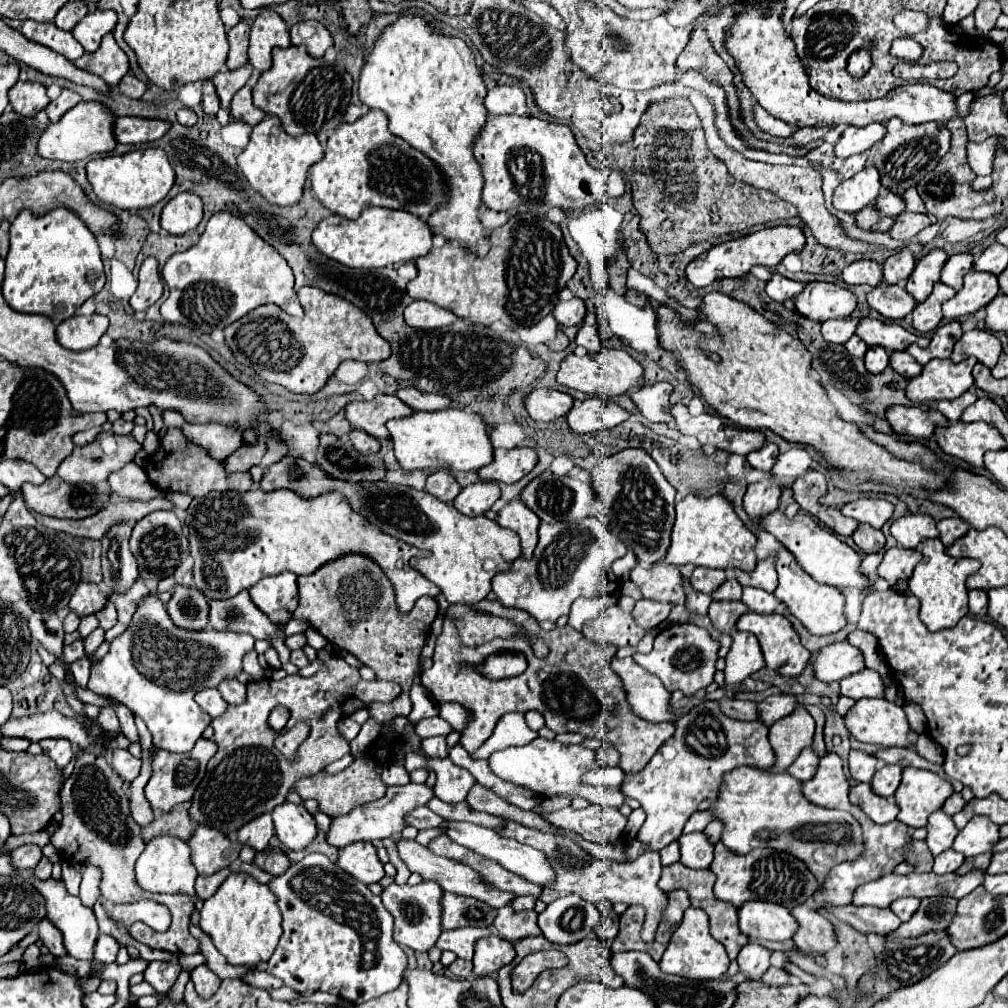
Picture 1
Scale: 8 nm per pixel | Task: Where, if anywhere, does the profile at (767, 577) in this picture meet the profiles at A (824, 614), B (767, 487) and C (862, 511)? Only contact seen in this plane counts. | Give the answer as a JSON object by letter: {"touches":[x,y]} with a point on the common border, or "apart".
{"A":{"touches":[777,574]},"B":"apart","C":"apart"}

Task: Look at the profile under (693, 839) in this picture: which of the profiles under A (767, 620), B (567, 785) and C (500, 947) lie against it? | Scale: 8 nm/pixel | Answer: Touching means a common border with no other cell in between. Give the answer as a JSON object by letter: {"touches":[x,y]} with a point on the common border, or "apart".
{"A":"apart","B":"apart","C":"apart"}

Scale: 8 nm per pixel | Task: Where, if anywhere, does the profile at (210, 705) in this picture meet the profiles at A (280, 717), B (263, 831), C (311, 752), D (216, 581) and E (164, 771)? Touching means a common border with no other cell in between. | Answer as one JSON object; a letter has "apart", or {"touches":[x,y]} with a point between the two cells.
{"A":"apart","B":"apart","C":{"touches":[221,713]},"D":"apart","E":"apart"}

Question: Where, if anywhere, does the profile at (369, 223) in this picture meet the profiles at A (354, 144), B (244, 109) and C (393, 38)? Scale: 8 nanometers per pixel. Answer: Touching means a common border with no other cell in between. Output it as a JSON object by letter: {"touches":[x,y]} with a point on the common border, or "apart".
{"A":{"touches":[378,206]},"B":"apart","C":{"touches":[428,227]}}

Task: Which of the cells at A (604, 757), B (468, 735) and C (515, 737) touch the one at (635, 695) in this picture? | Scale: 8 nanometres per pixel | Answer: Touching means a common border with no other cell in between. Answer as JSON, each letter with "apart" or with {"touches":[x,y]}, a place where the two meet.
{"A":"apart","B":{"touches":[626,700]},"C":"apart"}

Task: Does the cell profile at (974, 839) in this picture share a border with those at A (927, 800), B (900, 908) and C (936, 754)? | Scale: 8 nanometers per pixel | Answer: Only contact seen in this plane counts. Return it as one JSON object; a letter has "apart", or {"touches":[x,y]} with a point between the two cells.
{"A":"apart","B":"apart","C":"apart"}

